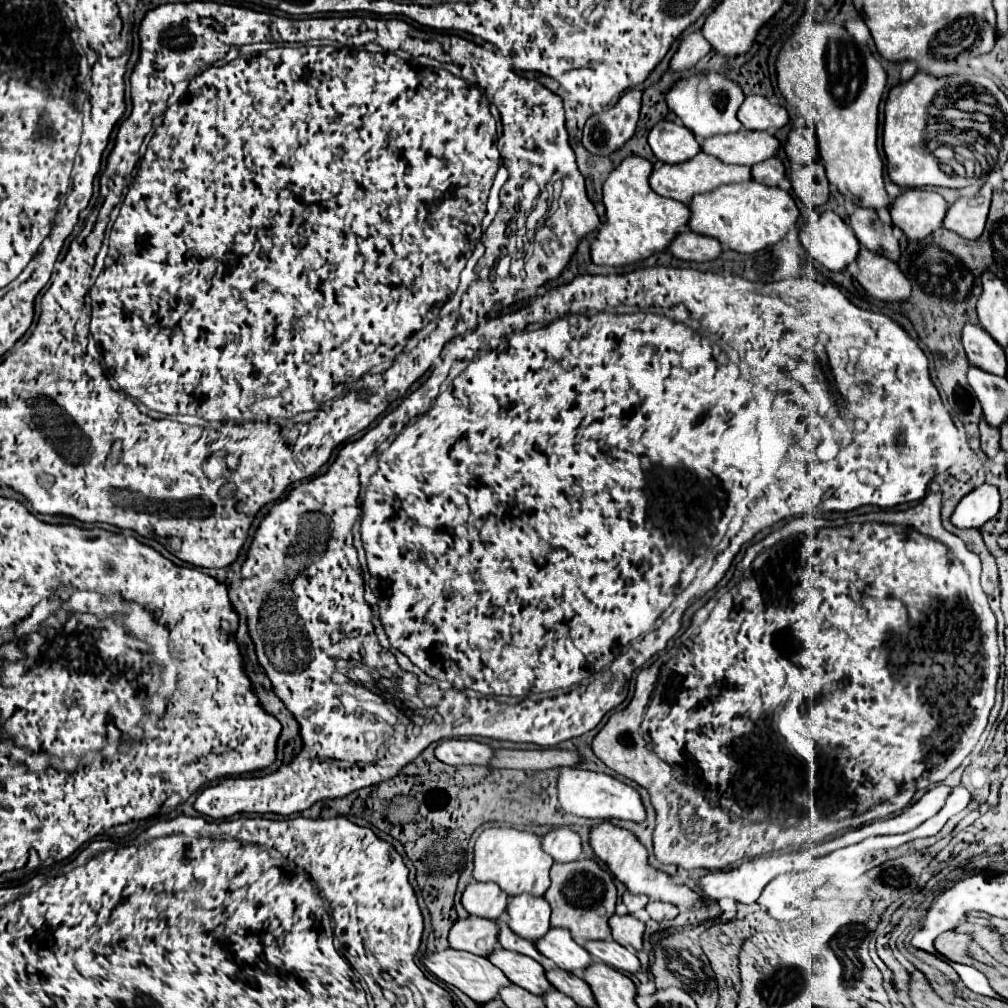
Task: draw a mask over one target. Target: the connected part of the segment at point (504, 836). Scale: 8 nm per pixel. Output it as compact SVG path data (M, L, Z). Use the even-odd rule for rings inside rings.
M495 826L481 832L475 842L475 868L473 878L479 882L495 882L509 896L531 894L535 898L545 896L549 890L549 870L553 866L553 858L543 852L541 838L533 832L515 830L509 826Z

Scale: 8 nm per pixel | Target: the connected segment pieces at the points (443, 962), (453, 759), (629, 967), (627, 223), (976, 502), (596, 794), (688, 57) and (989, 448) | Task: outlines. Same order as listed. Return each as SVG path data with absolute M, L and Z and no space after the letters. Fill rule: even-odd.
M447 948L443 952L435 952L435 954L427 956L425 966L439 980L443 980L443 982L447 982L451 986L457 986L461 992L465 992L477 1004L485 1004L485 1002L493 1000L499 994L499 988L511 984L511 980L495 964L491 964L489 958L475 956L475 954L469 954L469 952L457 952L453 948Z
M455 738L455 740L443 740L437 748L435 748L435 756L451 766L459 766L459 764L481 764L487 766L491 762L491 758L495 756L495 748L477 740L463 740L463 738Z
M601 940L601 942L585 942L583 948L591 954L597 956L599 960L603 960L605 964L627 972L627 974L637 974L641 970L641 962L639 958L629 952L627 948L623 948L621 944L613 942L613 940Z
M629 156L605 180L603 204L607 210L607 222L599 228L597 238L591 244L591 260L595 264L629 266L653 256L655 252L665 252L679 230L689 222L689 206L653 192L649 186L651 172L653 164L649 160Z
M983 484L961 498L951 522L957 528L981 528L985 522L997 516L1001 506L1001 496L995 486Z
M559 766L557 770L559 770L557 794L559 794L559 804L565 812L583 818L621 818L621 820L635 820L635 822L641 822L645 818L641 796L633 786L623 784L621 780L607 776L603 772L581 770L575 766L573 768Z
M693 32L683 38L679 50L669 62L669 72L685 72L691 70L707 52L711 50L709 42L703 38L701 32Z
M981 420L979 430L981 430L981 450L985 452L987 458L995 458L999 454L999 450L1001 450L999 430L993 430L993 426L989 426L985 420Z

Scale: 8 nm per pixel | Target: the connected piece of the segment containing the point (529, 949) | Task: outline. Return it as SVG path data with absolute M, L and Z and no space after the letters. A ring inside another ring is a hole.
M499 918L497 924L499 924L499 930L501 930L501 934L499 934L499 944L501 944L503 948L513 950L513 952L519 952L519 954L525 954L525 956L537 960L545 970L555 970L555 968L557 968L549 958L545 958L545 956L537 950L537 946L535 946L533 942L529 942L529 940L525 940L525 938L519 938L517 934L513 934L513 932L509 930L505 918Z

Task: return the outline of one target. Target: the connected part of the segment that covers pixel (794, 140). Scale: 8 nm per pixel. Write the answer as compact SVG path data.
M799 120L795 124L795 128L791 130L789 138L787 138L785 152L787 152L789 162L793 162L793 164L805 166L805 164L817 160L819 158L819 150L817 150L815 130L807 122Z

